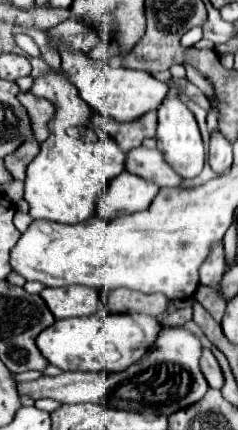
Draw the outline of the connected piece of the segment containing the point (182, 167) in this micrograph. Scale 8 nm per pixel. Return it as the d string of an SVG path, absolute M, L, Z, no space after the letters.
M180 98L164 100L164 104L158 108L158 134L156 134L156 142L158 142L158 150L162 152L164 160L174 168L174 172L180 178L184 178L184 180L196 178L202 172L204 160L206 160L202 136L200 136L200 130L198 130L194 114L188 110L188 106Z

